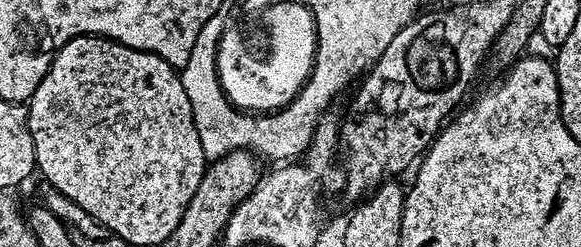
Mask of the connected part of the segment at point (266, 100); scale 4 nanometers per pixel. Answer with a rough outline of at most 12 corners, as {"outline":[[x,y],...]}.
{"outline":[[273,46],[267,64],[225,62],[239,110],[276,112],[311,73],[312,46]]}

